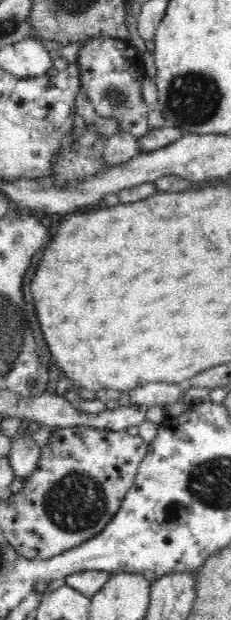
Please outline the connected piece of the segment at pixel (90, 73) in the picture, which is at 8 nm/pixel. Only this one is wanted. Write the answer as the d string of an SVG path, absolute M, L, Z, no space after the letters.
M99 37L88 40L77 58L81 91L86 93L95 112L100 117L118 120L119 130L130 132L137 138L150 131L148 104L141 92L146 76L141 56L129 41Z

